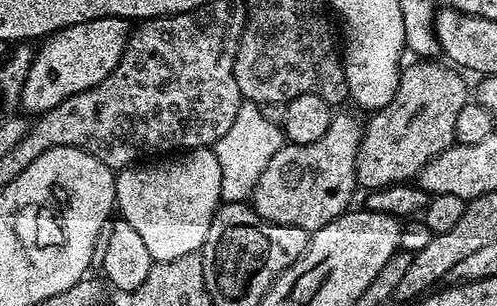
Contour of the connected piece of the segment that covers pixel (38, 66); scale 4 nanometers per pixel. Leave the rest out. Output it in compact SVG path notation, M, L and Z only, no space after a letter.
M95 18L82 24L67 26L47 35L35 51L26 84L22 88L20 105L32 116L45 114L50 108L70 100L86 88L94 88L118 68L118 60L126 52L130 22L126 18Z

